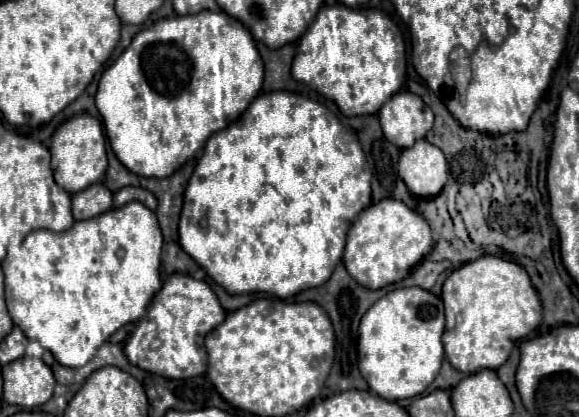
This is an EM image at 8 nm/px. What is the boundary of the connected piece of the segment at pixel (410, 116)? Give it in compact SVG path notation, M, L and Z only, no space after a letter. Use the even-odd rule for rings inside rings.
M397 92L379 110L379 120L385 138L399 148L407 148L431 130L433 112L417 94Z

